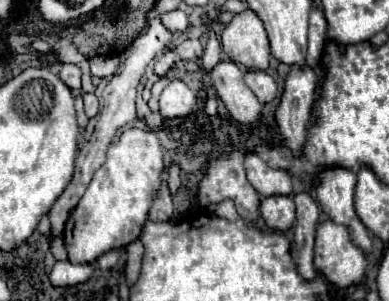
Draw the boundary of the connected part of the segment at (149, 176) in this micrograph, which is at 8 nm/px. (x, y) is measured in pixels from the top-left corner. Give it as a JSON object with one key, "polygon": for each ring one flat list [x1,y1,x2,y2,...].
{"polygon":[[130,128,120,136,118,142,110,144,106,162,96,170,88,190,64,226,62,236,72,264,90,264,100,254,128,246,140,236,148,210,156,198,162,170,164,150,152,132]]}

